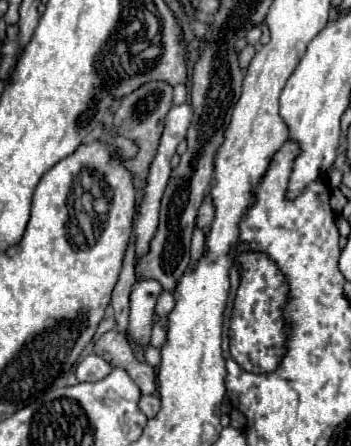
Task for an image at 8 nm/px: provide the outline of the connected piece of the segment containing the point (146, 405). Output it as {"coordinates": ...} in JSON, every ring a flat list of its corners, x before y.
{"coordinates":[[148,394,148,396,140,396,140,402,138,402,138,408,148,416,148,418,154,418,154,414,158,414,158,394]]}

